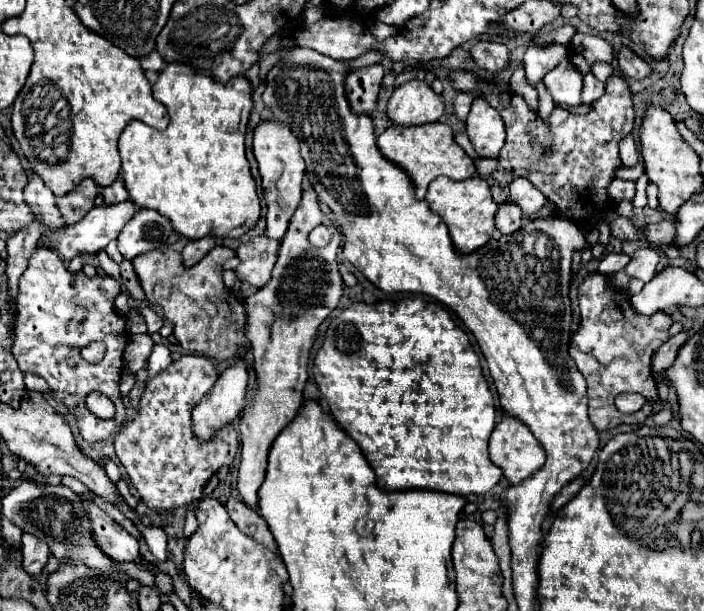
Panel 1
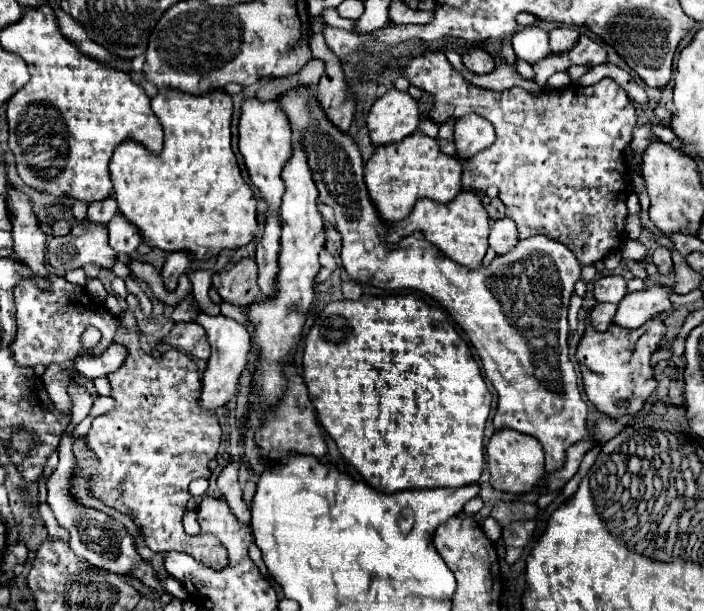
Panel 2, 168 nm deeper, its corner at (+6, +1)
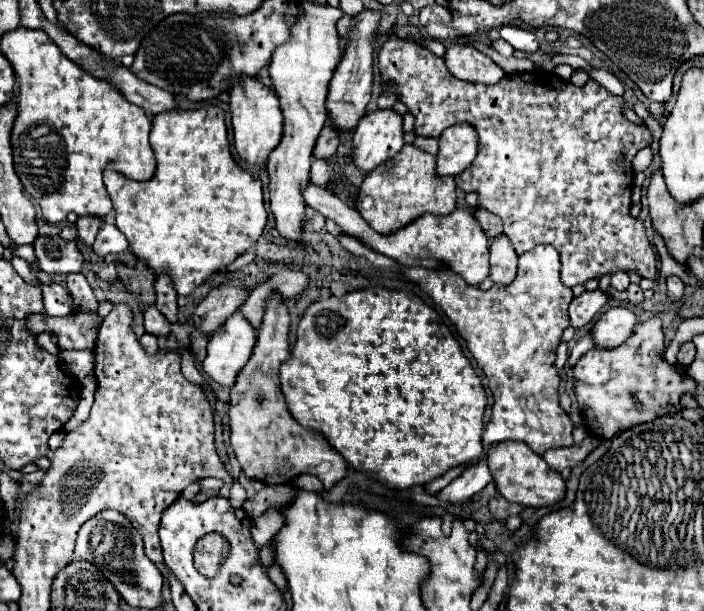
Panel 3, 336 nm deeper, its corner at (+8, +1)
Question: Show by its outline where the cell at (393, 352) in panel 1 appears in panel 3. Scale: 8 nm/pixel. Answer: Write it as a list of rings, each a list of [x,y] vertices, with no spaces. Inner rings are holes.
[[[369,288],[369,290],[353,290],[353,292],[349,292],[341,298],[329,296],[329,298],[313,302],[305,310],[305,314],[299,322],[297,342],[293,346],[291,358],[281,366],[281,388],[283,388],[283,394],[287,398],[289,410],[295,416],[295,420],[299,420],[299,424],[303,424],[305,428],[321,432],[327,438],[327,442],[331,442],[331,446],[357,472],[361,472],[363,476],[367,476],[369,480],[373,480],[373,482],[377,482],[385,488],[403,490],[403,488],[411,488],[411,486],[417,486],[417,484],[429,484],[429,482],[441,478],[451,468],[469,464],[469,462],[483,456],[481,434],[483,434],[483,412],[485,412],[485,406],[487,406],[487,396],[485,396],[483,384],[481,384],[479,376],[475,374],[471,362],[463,354],[459,342],[455,340],[451,330],[443,324],[441,316],[433,308],[429,308],[413,292]]]

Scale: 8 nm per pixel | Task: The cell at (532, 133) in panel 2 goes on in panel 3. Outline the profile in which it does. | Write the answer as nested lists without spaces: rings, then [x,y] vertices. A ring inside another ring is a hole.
[[[391,38],[385,42],[385,46],[379,52],[379,70],[383,76],[383,82],[393,80],[395,86],[399,86],[399,96],[401,102],[407,104],[409,112],[415,116],[415,132],[419,136],[431,136],[437,138],[441,136],[441,132],[447,126],[453,126],[457,122],[469,122],[477,128],[479,134],[479,154],[473,160],[473,164],[463,170],[459,176],[455,176],[457,186],[463,192],[477,192],[479,194],[479,206],[487,208],[489,212],[497,214],[503,220],[503,230],[509,236],[509,240],[513,242],[513,248],[517,254],[523,254],[531,248],[535,248],[537,244],[551,244],[557,248],[559,256],[561,256],[561,280],[563,284],[567,284],[569,288],[577,286],[577,284],[585,284],[591,278],[603,276],[607,272],[617,272],[617,270],[635,270],[639,272],[643,278],[653,278],[657,274],[657,266],[655,266],[655,252],[653,246],[645,234],[645,226],[641,220],[631,218],[629,208],[631,208],[631,184],[633,184],[633,168],[631,168],[631,160],[633,156],[649,146],[651,142],[651,134],[647,128],[641,128],[633,122],[629,122],[623,114],[623,106],[625,106],[625,98],[623,96],[615,96],[611,94],[607,88],[603,88],[601,84],[597,84],[595,80],[589,80],[585,86],[575,86],[559,76],[555,76],[553,72],[547,70],[533,70],[533,72],[523,72],[523,74],[509,74],[503,76],[501,82],[493,84],[493,86],[483,86],[483,84],[473,84],[473,82],[463,82],[459,78],[455,78],[449,70],[443,58],[435,56],[431,50],[427,50],[425,46],[417,44],[417,42],[409,42],[409,40],[401,40],[401,38]]]

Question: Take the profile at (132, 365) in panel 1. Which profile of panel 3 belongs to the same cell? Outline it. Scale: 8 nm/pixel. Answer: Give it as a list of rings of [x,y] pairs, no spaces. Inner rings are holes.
[[[61,350],[59,360],[63,370],[69,370],[77,380],[85,380],[95,370],[93,350]]]

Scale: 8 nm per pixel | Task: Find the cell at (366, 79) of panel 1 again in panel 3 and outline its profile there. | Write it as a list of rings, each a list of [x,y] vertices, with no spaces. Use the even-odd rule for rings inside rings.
[[[327,122],[315,144],[315,156],[331,158],[337,152],[337,146],[339,146],[339,130],[331,122]]]

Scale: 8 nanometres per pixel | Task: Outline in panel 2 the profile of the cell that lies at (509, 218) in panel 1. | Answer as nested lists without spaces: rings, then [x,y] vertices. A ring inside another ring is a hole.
[[[501,218],[493,222],[491,234],[489,234],[489,246],[495,250],[495,256],[509,254],[517,246],[517,226],[509,218]]]

